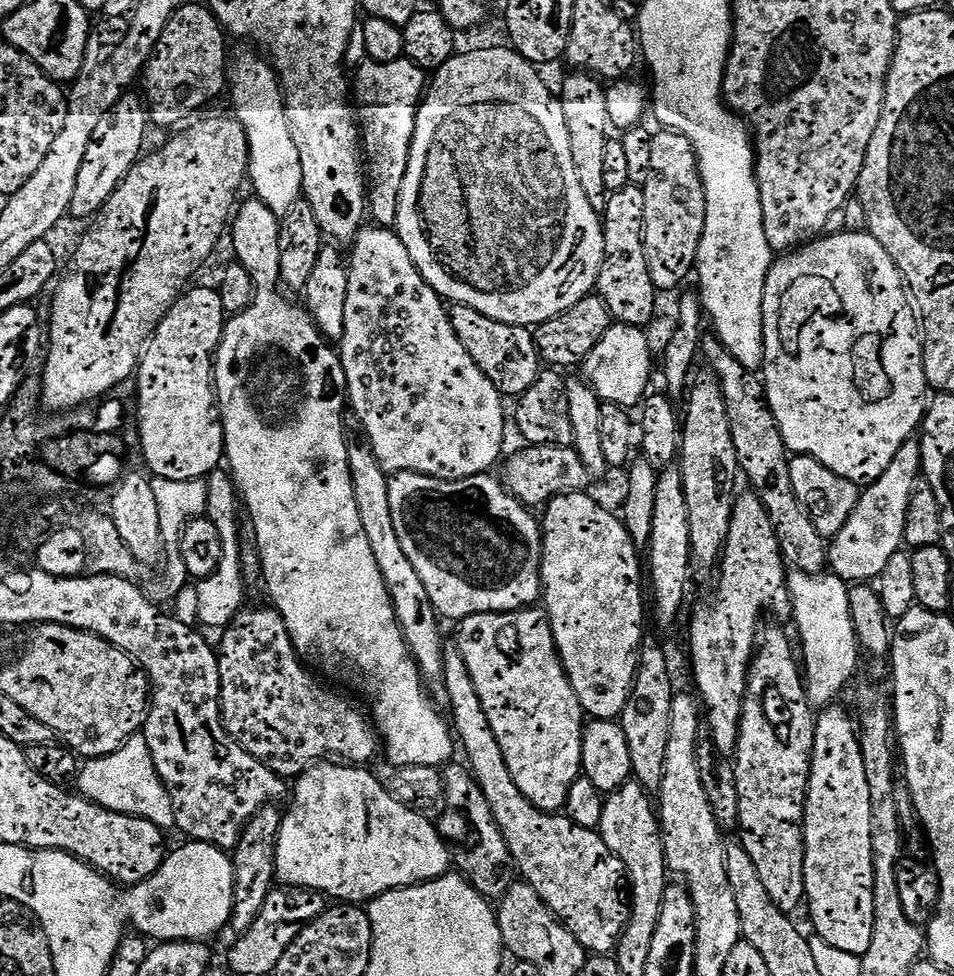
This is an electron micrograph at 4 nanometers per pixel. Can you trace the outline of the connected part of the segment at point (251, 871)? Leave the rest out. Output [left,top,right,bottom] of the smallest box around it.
[231,805,283,935]

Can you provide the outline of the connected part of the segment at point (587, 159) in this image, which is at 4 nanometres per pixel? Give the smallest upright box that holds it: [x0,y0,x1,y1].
[560,73,611,213]

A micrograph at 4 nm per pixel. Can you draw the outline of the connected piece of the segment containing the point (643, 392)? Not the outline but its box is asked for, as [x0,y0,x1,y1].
[582,323,654,410]

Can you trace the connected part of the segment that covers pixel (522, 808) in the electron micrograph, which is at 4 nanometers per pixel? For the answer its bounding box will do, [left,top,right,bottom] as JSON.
[442,646,630,954]

